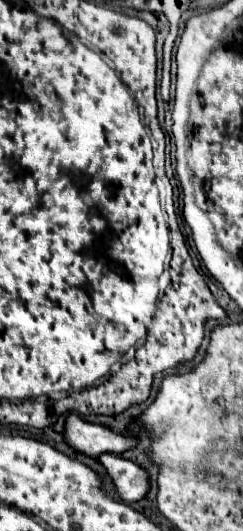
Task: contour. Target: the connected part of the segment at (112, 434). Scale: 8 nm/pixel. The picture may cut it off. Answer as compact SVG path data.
M71 414L65 424L65 440L87 456L101 456L105 452L123 454L137 446L139 438L131 434L119 434L105 424L93 424Z

